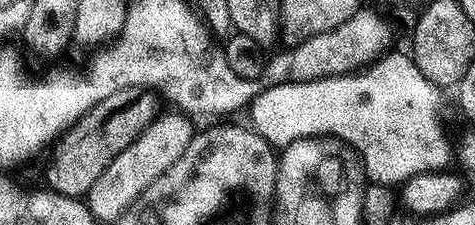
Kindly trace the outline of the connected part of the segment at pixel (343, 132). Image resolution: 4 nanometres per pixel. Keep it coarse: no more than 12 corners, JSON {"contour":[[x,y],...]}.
{"contour":[[412,54],[266,86],[247,111],[277,149],[332,137],[369,183],[454,158],[442,92]]}

